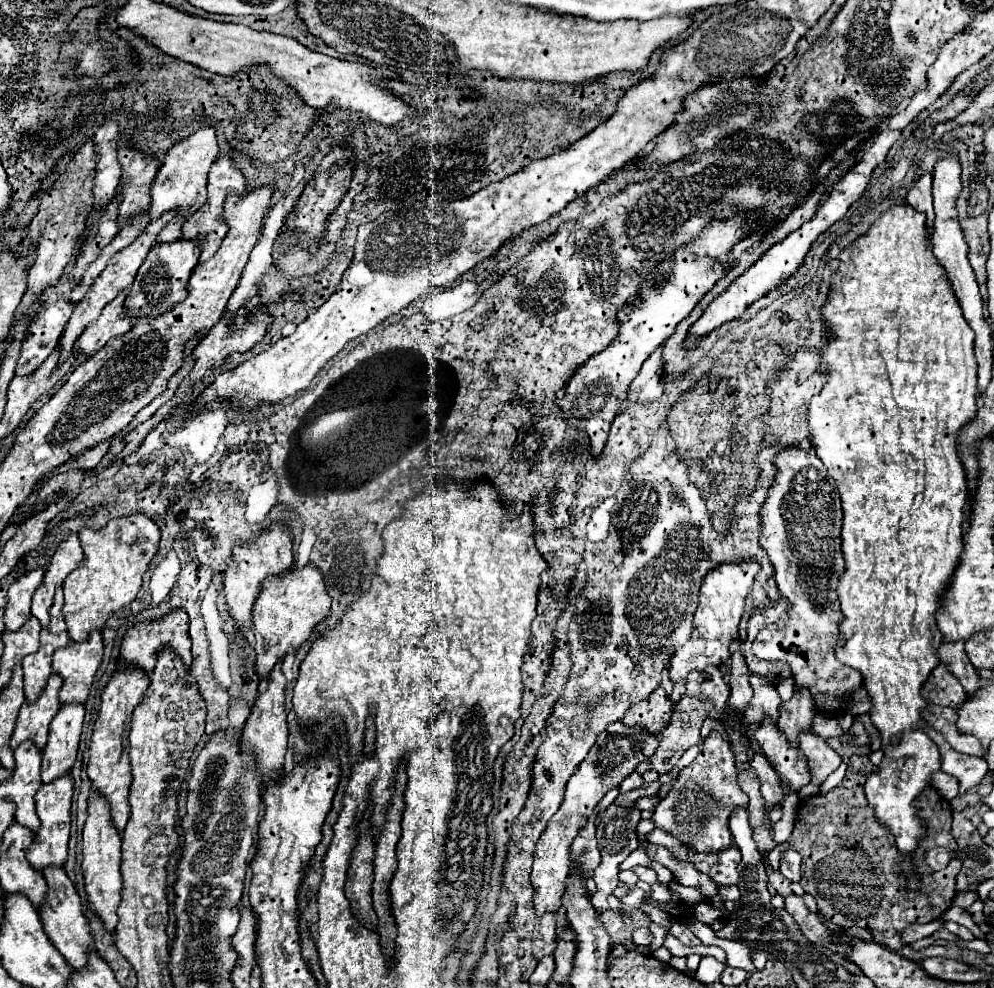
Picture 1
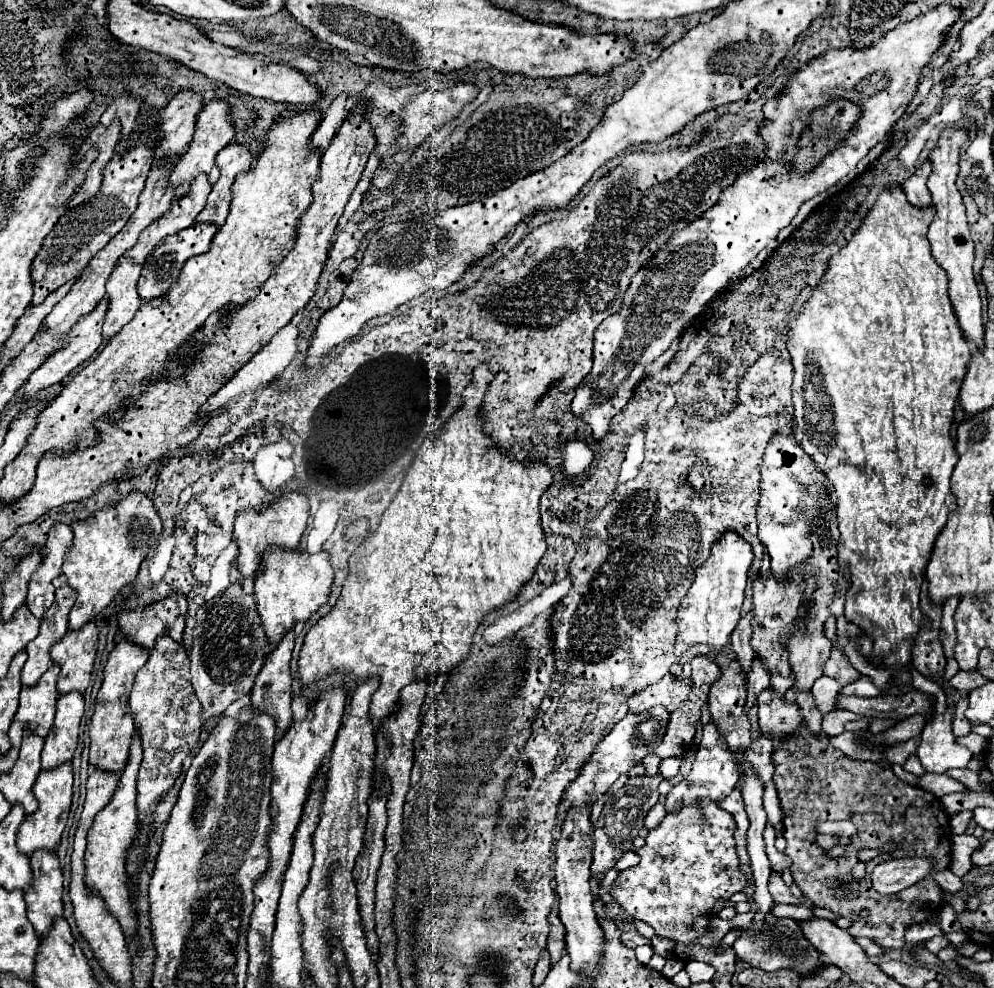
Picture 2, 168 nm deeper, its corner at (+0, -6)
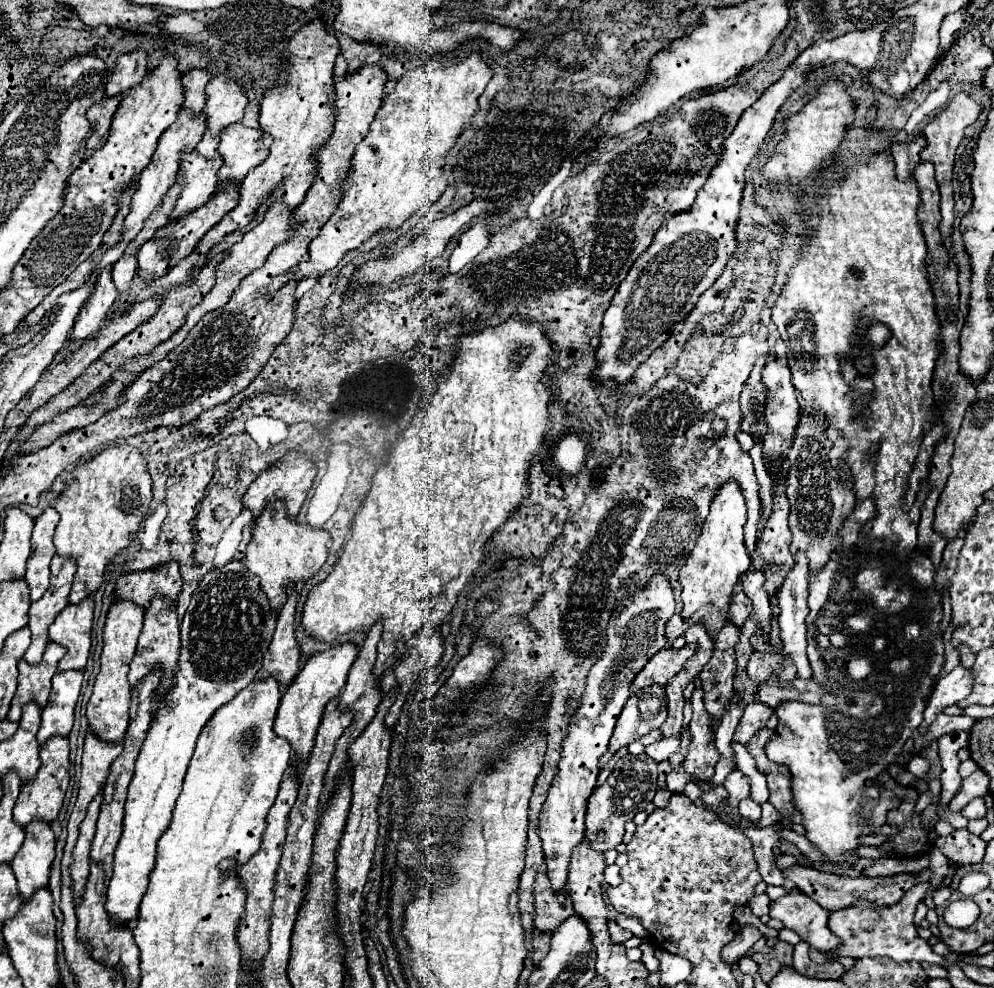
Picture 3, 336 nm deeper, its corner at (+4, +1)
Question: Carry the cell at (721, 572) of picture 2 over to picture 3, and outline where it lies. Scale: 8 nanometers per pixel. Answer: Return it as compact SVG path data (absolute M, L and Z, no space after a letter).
M737 482L723 484L715 500L711 502L711 510L703 524L697 546L689 554L689 560L679 574L681 598L683 598L681 616L685 622L701 606L713 606L719 612L729 612L731 602L733 602L733 586L751 566L751 558L747 556L745 544L743 544L745 522L747 522L747 510L745 510L745 502L743 502Z

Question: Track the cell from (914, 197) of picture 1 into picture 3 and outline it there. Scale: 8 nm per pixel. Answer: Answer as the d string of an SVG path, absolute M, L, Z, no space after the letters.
M915 138L909 144L893 144L893 160L897 164L897 180L913 180L913 170L919 164L919 152L913 150L923 150L925 148L925 138Z

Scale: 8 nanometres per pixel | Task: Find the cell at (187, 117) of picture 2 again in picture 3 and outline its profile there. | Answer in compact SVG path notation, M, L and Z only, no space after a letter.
M191 70L187 72L181 82L185 88L185 100L181 108L193 110L193 116L203 114L203 104L205 104L205 86L211 80L211 76L205 70Z

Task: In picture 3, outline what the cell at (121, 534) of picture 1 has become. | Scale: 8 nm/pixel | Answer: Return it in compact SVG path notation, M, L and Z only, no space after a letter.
M109 446L93 460L73 468L67 476L67 490L55 504L61 520L53 538L57 554L77 564L69 604L79 604L99 590L109 562L135 540L141 522L149 516L149 504L151 476L147 462L133 446Z

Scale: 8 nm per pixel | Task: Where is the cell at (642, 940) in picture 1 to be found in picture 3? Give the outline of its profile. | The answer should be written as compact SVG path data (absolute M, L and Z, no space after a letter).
M611 920L609 922L609 932L611 932L611 940L615 940L615 942L627 942L631 936L633 936L633 932L629 932L629 930L623 930L615 920Z

